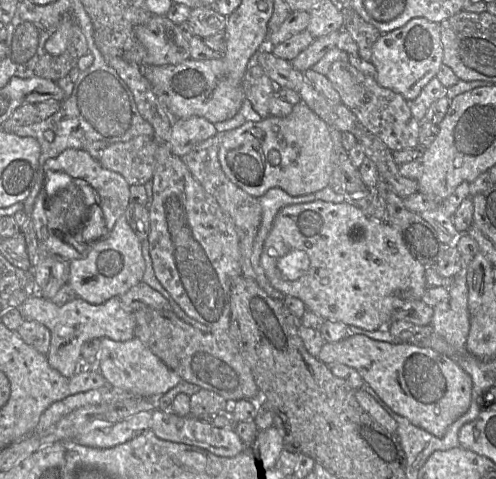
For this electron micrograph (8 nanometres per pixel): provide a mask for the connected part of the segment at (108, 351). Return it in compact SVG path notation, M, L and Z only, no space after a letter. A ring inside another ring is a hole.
M135 337L123 342L101 338L96 367L103 374L109 386L151 399L157 399L183 380L147 345Z

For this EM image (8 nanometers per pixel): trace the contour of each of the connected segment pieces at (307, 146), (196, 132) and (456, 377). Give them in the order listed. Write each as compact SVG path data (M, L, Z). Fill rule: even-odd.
M303 101L294 105L293 111L286 117L269 116L261 121L248 121L238 128L220 134L222 134L222 141L220 142L219 161L223 172L235 185L253 197L260 198L269 189L275 187L279 187L287 194L297 197L315 193L329 186L332 173L332 139L330 136L330 127Z
M203 117L177 119L170 135L170 151L182 158L199 143L217 133L215 125Z
M353 334L338 342L325 342L318 358L326 365L340 363L355 369L389 408L414 426L436 437L442 438L448 428L465 414L471 405L471 377L455 361L431 348L377 341L363 334Z

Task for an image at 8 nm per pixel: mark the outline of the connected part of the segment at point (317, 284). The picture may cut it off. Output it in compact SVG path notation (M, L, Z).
M313 201L309 203L292 204L283 207L275 217L272 228L265 240L261 254L261 265L271 285L284 295L300 299L306 309L325 320L341 321L346 325L353 325L368 331L387 328L397 310L403 310L402 306L411 301L422 299L428 288L426 282L426 267L416 260L407 249L400 232L386 221L376 221L368 217L359 207L352 202L331 203Z

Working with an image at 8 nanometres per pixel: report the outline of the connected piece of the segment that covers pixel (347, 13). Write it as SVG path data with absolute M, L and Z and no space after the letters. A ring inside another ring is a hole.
M343 7L344 30L346 30L358 46L358 55L365 61L372 57L372 46L381 33L371 24L363 20L354 10Z

